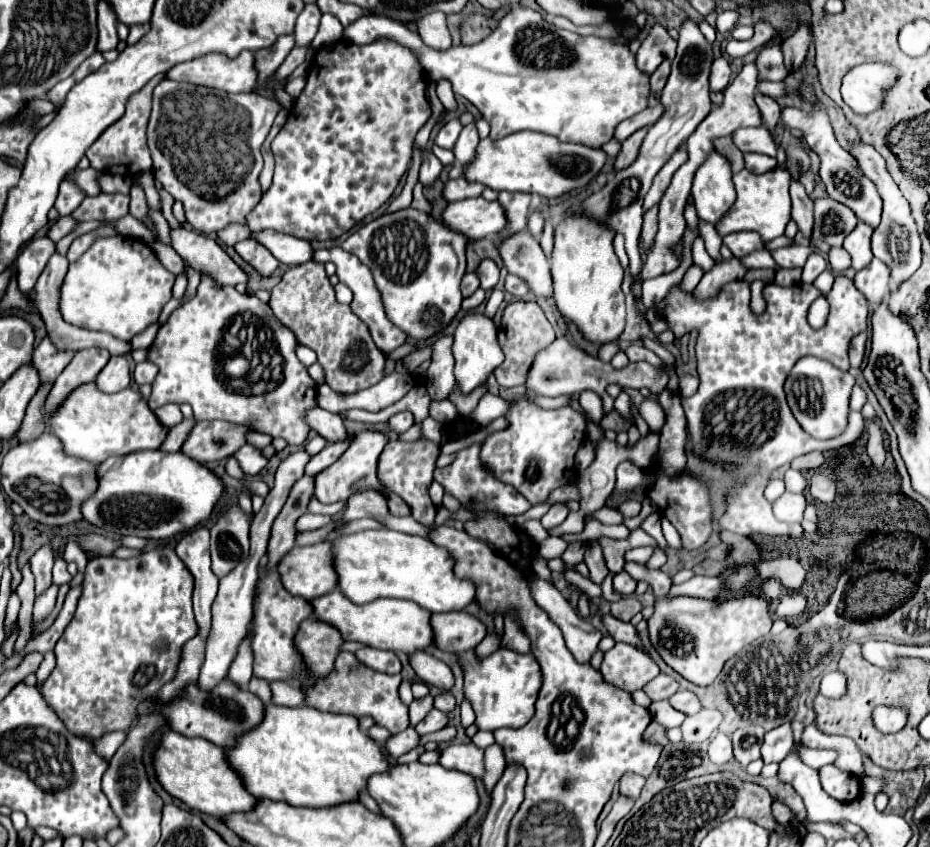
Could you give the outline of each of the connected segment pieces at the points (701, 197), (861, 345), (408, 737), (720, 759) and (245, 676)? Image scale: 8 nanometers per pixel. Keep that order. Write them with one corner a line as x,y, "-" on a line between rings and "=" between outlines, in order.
711,153
707,157
707,163
703,163
695,173
691,195
701,221
717,225
723,219
727,209
735,203
731,167
723,155
=
861,333
861,335
857,335
855,341
851,341
849,359
851,359
853,367
861,367
863,357
865,357
865,343
867,343
867,333
=
407,727
405,731
393,735
389,741
387,741
387,751
389,755
395,755
395,757
401,757
405,753
409,753
411,749
415,749
419,745
421,737
419,733
413,729
413,727
=
719,733
711,747
709,747
709,757
713,763
727,763
733,759
733,745
731,745
731,737
725,733
=
247,635
241,645
235,661
231,663
229,669
229,681
235,683
239,689
245,689
249,679
253,677
253,651
251,651
251,639
253,635

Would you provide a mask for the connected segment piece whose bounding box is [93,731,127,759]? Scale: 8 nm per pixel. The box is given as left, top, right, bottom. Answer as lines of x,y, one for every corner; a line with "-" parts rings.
113,731
109,735
103,735
101,739
93,739
93,743
97,745
97,751
105,757
105,759
111,759
113,751
125,741
127,733
125,731

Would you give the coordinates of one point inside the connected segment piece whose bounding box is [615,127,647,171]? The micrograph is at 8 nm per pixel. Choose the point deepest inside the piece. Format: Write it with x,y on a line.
628,154

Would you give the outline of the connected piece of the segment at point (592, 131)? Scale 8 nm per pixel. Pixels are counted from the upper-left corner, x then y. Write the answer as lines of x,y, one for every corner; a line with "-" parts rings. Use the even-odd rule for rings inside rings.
513,7
491,31
491,35
485,37
483,41
471,47
463,47
463,45
451,47
447,51
435,51
427,47
417,33
407,31
405,25
375,15
365,15
349,23
343,37
359,45
369,43
377,37
389,37
411,47
419,55
423,69
427,71
431,81
435,83
441,79
451,81
455,95
469,99
479,109
481,117
487,119
491,125
489,137
493,141
503,139
517,131
541,131
541,133
555,135
561,141
601,147
603,143
613,139
615,127
621,121
629,119
631,115
637,115
648,106
650,78
643,71
639,71
635,55
629,51
627,43
619,43
615,39
601,39
593,35
583,37
573,31
555,29
553,23
545,21
541,13
529,7

